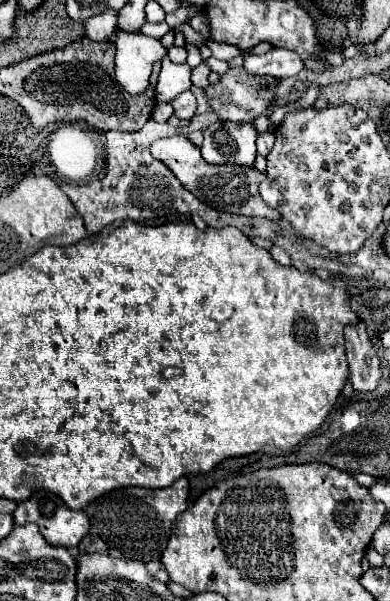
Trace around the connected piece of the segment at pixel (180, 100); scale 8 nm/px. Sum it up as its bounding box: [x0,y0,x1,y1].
[171,91,195,119]

